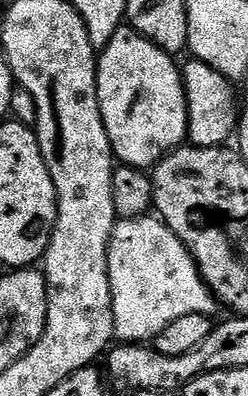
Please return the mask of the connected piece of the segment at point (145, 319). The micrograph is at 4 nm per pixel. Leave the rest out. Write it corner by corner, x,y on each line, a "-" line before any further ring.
152,214
139,216
133,220
117,219
116,229
112,231
110,246
108,247
108,273
110,274
110,290
112,291
114,330
116,331
115,339
120,342
155,341
156,336
158,334
162,334
162,330
166,330
166,326
170,326
170,322
174,322
177,318
183,318
185,314
202,314
203,316
212,316
213,313
215,313
215,308
218,308
218,301
216,297
213,296
212,291
208,289
208,285
204,283
200,270
196,267
196,260
192,257
191,253
188,252
187,246
170,231
163,220

